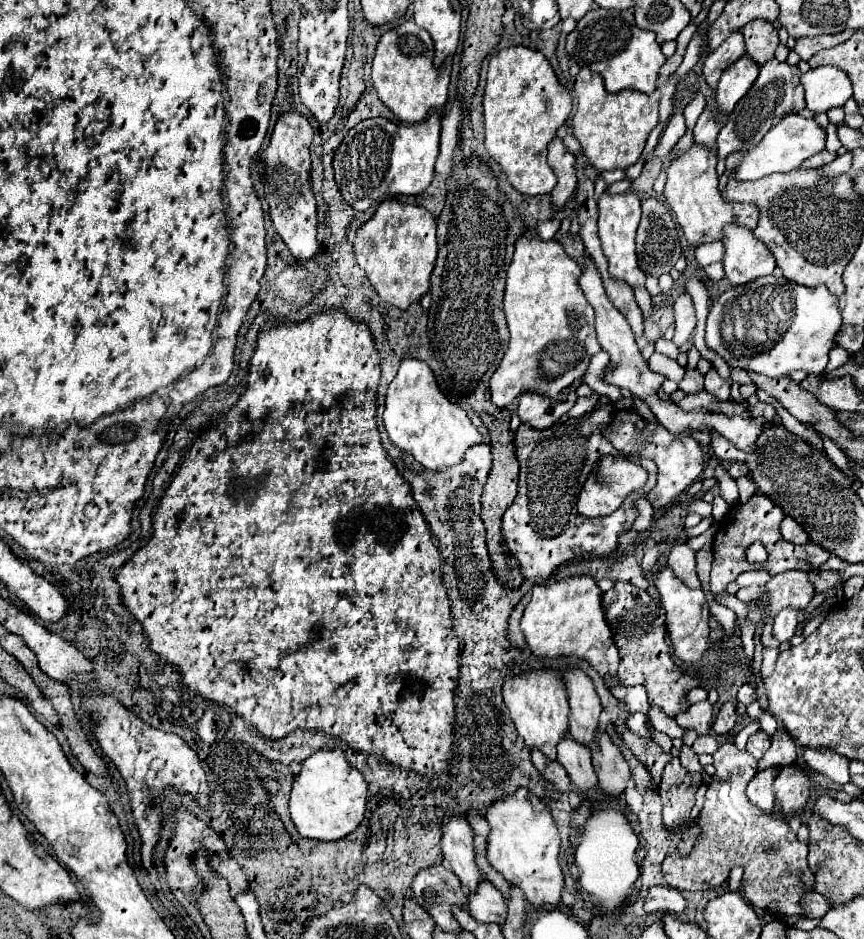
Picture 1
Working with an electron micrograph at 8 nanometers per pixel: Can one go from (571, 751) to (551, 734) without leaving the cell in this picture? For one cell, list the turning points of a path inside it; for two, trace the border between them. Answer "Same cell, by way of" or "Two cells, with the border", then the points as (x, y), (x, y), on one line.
Two cells, with the border (556, 761), (557, 748), (559, 742), (561, 741), (561, 738), (563, 738), (563, 736), (566, 733), (568, 733)

